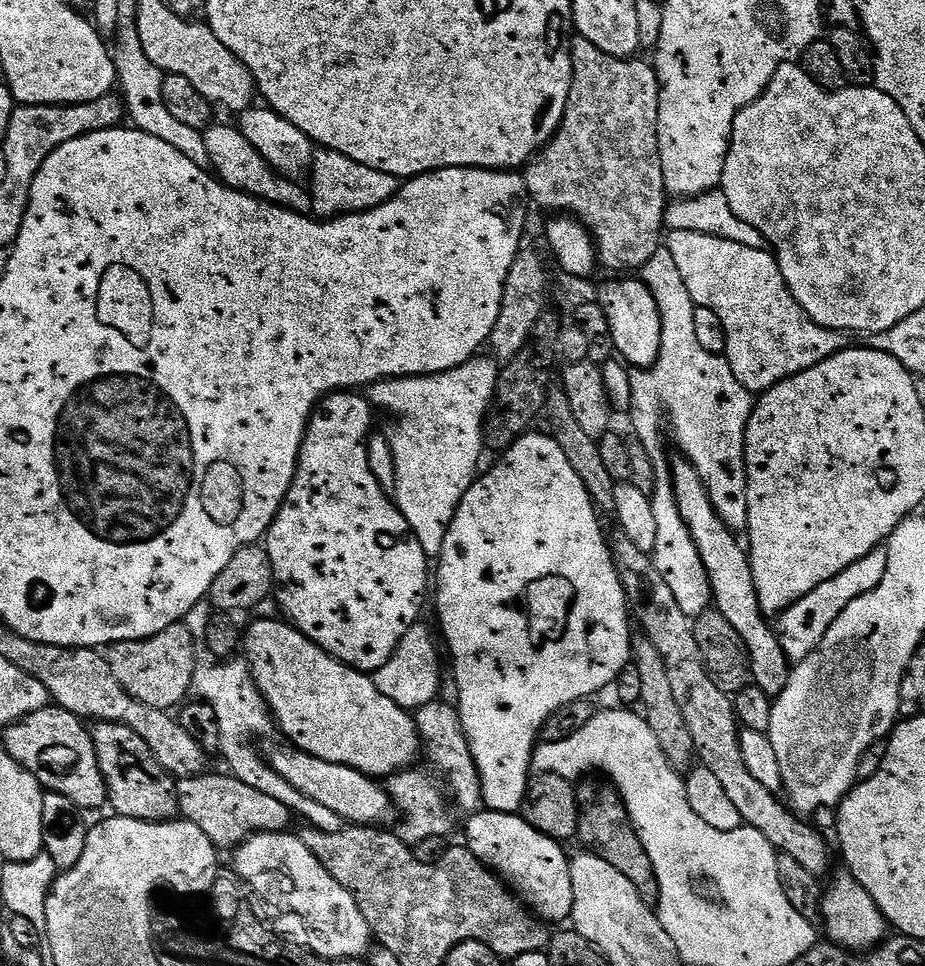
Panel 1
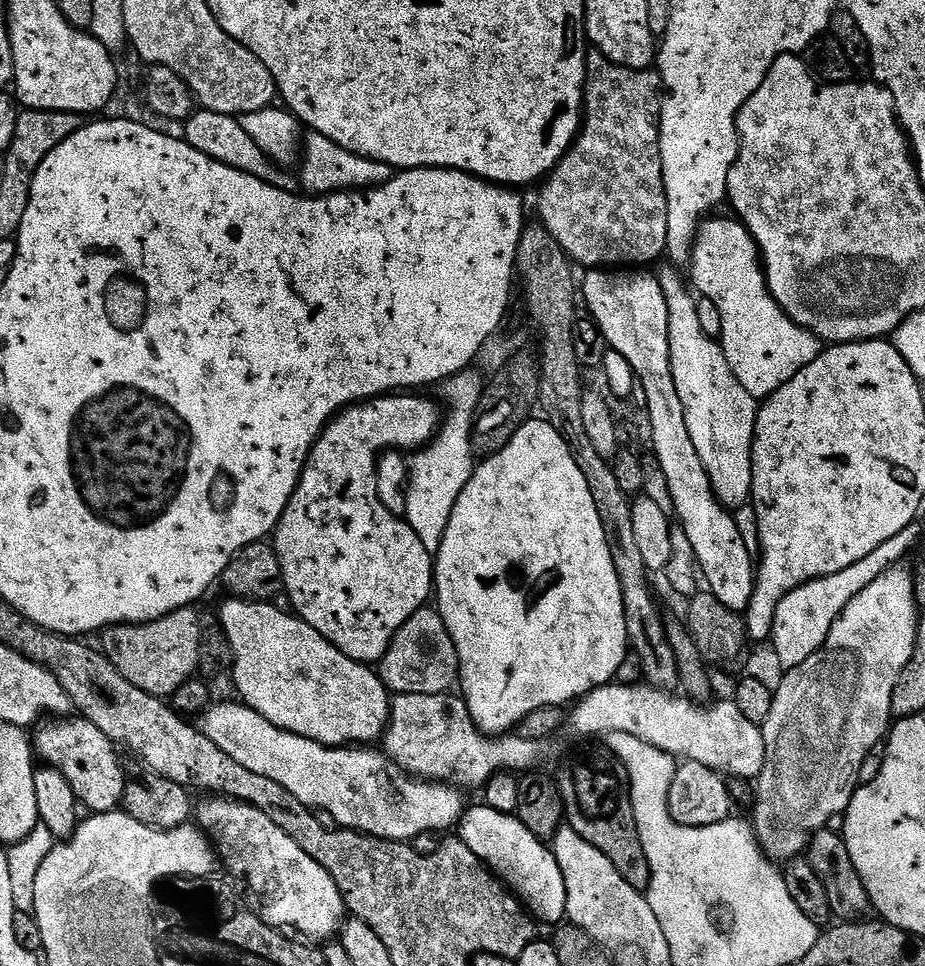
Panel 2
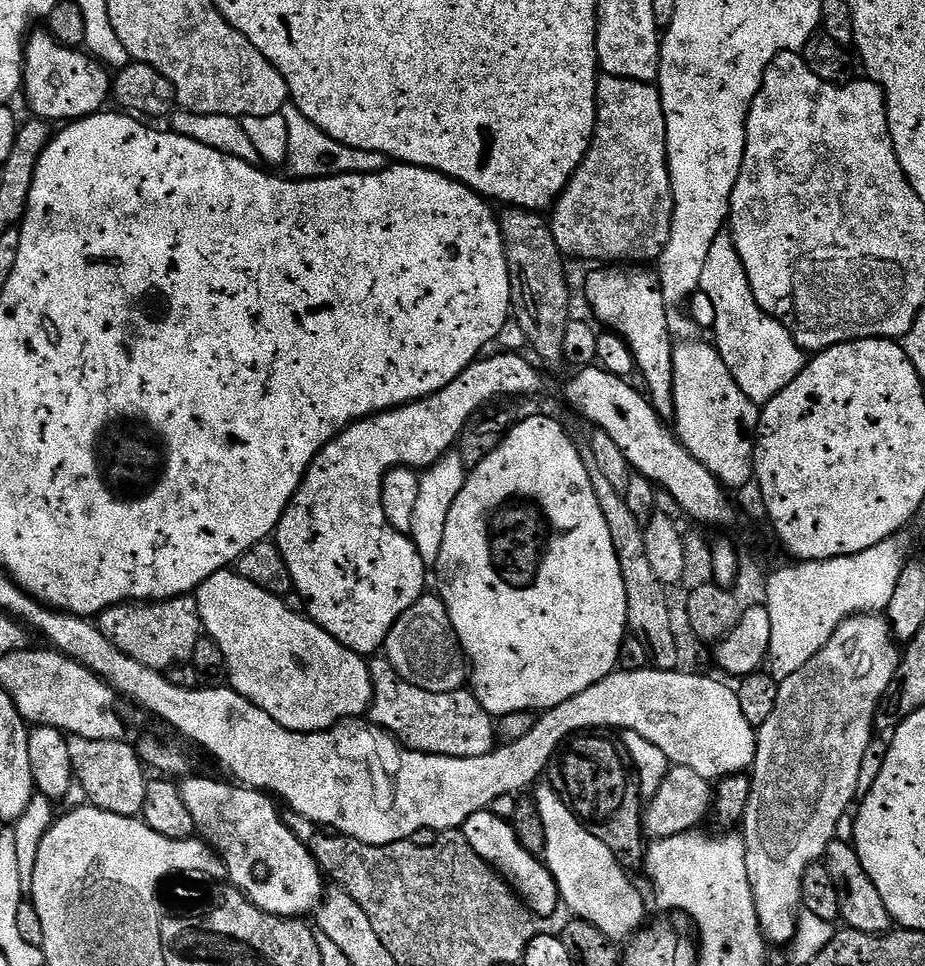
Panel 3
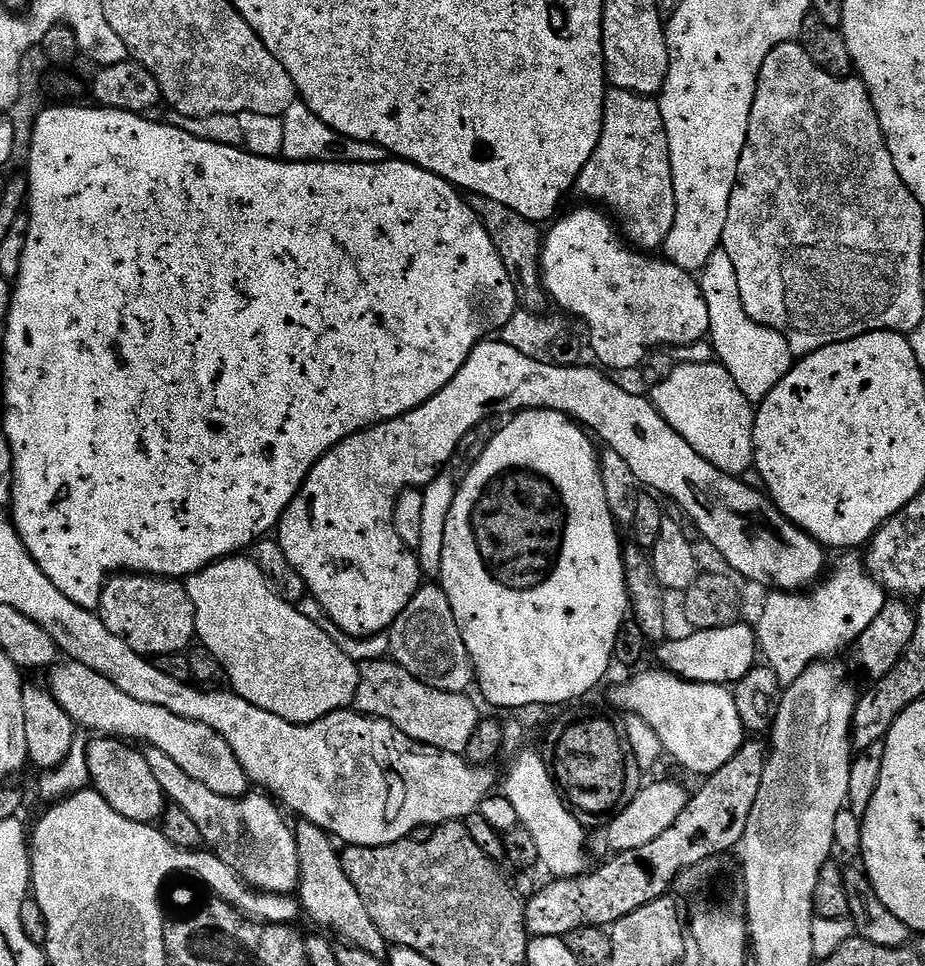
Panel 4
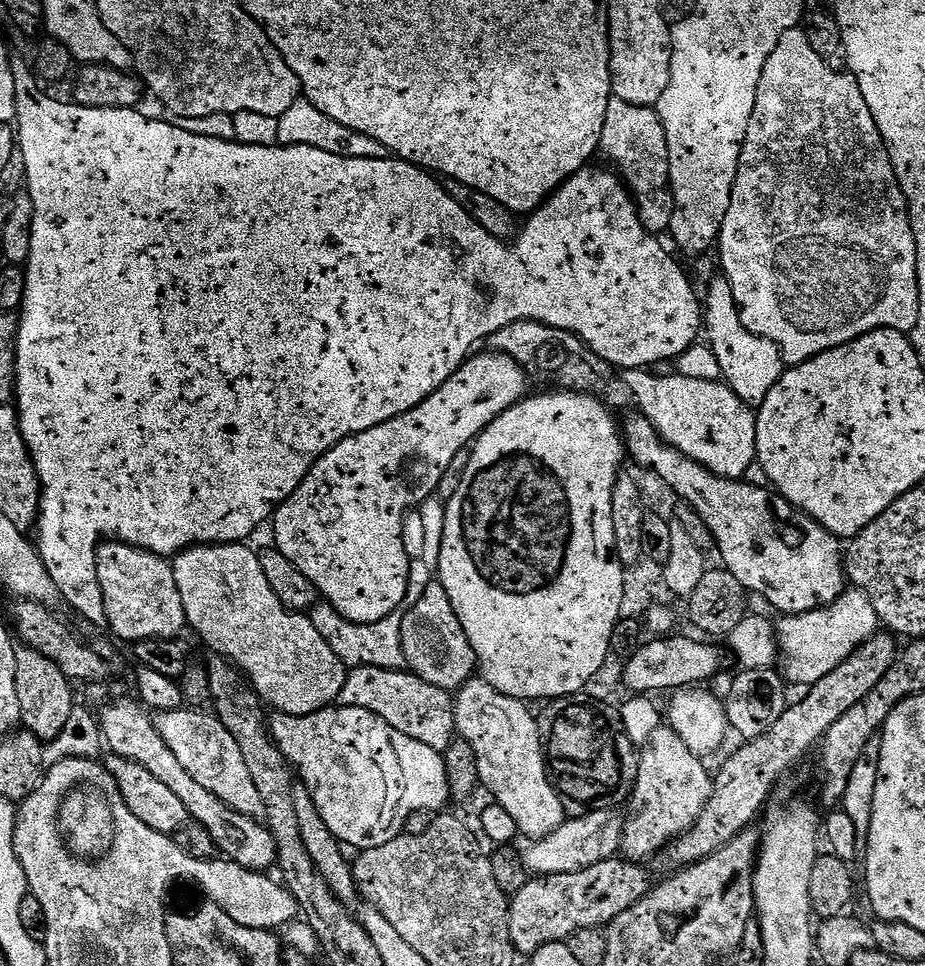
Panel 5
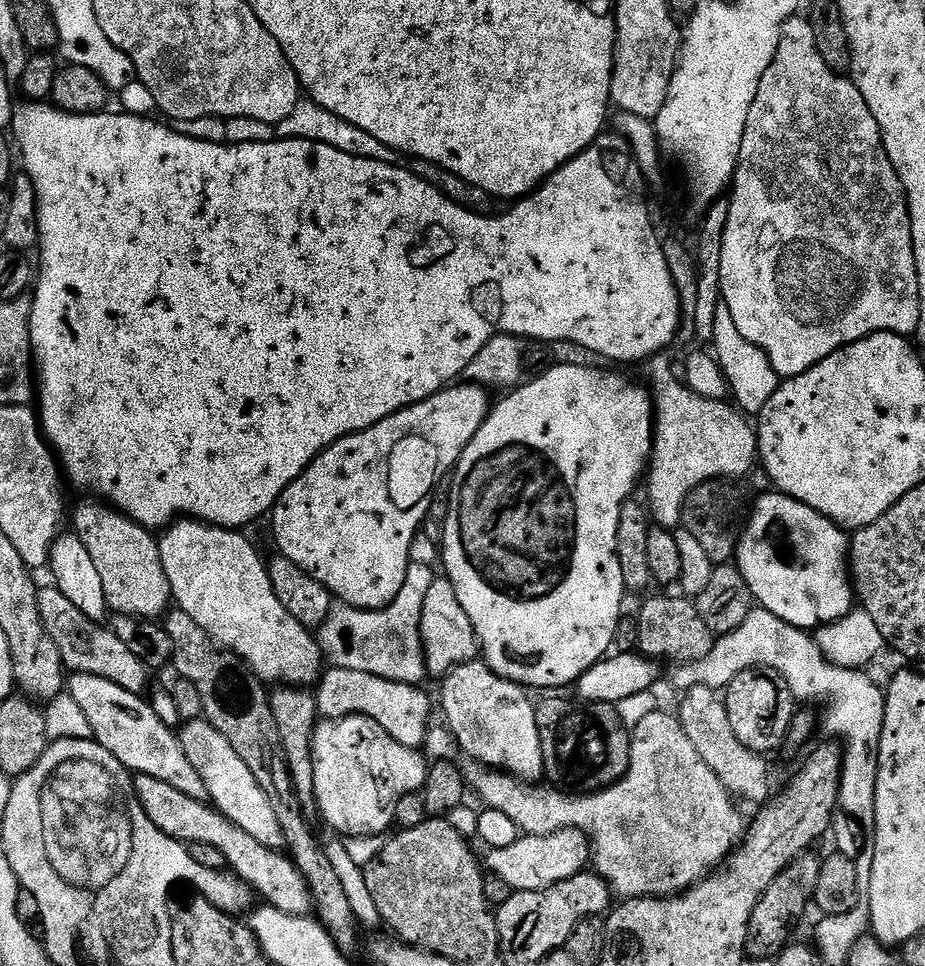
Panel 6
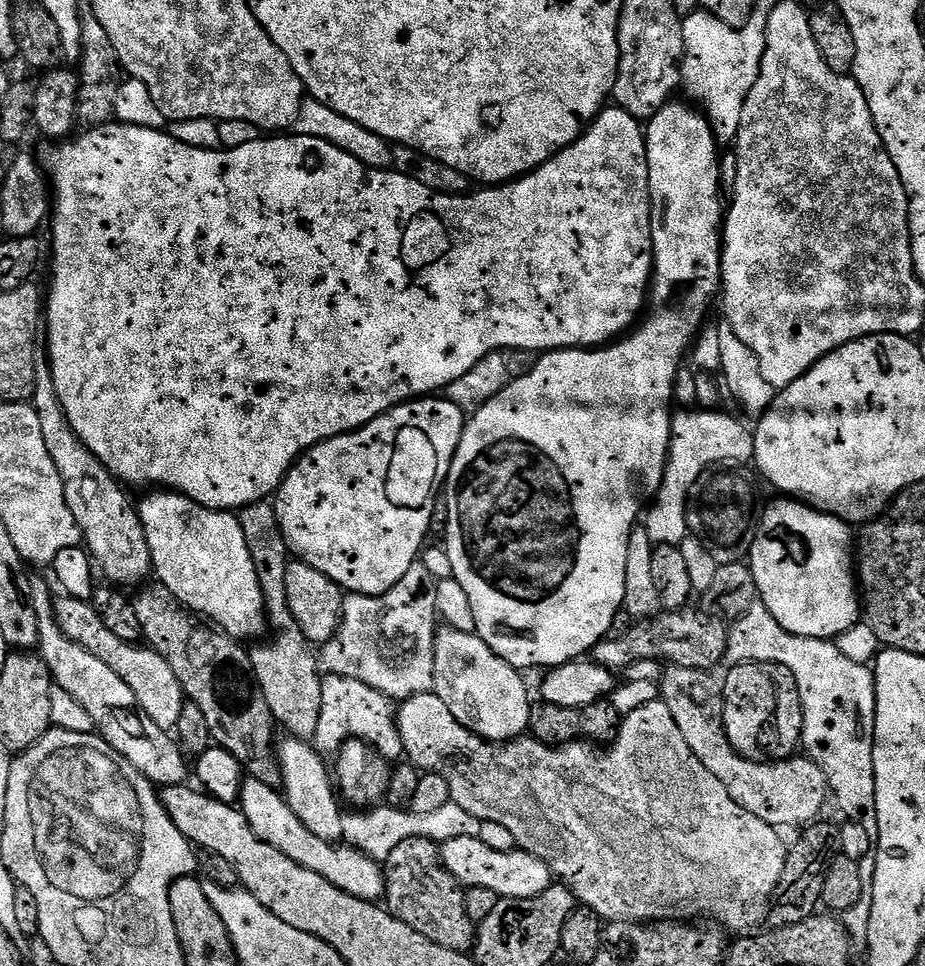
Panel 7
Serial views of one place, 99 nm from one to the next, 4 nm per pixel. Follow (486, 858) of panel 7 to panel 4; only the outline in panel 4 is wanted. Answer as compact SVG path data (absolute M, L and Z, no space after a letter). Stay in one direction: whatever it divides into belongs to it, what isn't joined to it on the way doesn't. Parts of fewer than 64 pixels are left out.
M660 780L657 784L645 783L634 798L634 802L626 806L626 810L611 817L603 826L597 827L600 829L593 836L591 833L591 855L608 858L618 852L638 850L642 846L647 846L649 842L654 842L654 838L660 837L665 830L670 830L674 822L678 822L678 814L686 810L689 799L689 789L684 789L682 785L675 784L672 780Z

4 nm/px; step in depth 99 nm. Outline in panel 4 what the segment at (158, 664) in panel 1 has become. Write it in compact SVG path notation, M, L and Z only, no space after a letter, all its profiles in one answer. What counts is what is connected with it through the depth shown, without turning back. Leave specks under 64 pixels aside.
M113 574L105 582L98 615L106 630L122 636L139 656L155 658L191 649L197 639L196 611L187 587L176 578L136 575L140 574Z

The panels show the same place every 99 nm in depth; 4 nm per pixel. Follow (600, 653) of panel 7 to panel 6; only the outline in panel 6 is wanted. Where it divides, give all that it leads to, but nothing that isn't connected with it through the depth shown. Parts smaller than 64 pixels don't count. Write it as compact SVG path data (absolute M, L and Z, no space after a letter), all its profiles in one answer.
M649 595L640 608L640 621L636 624L636 644L639 655L649 657L657 662L666 659L668 662L690 664L706 658L714 643L714 634L702 622L702 614L696 609L695 603L683 595L652 596Z

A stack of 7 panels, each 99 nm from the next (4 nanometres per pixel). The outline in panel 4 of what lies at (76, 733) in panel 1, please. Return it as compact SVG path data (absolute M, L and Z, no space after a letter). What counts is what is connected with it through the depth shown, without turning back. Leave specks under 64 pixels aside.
M92 738L88 741L89 778L91 787L122 818L130 818L130 822L155 825L163 816L166 797L162 786L158 786L158 778L154 778L154 770L150 770L150 762L146 762L143 751L120 738Z

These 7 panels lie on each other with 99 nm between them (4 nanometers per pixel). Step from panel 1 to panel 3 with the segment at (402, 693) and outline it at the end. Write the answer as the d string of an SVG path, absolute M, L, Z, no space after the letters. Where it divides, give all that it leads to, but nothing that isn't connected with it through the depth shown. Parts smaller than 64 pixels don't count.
M439 595L420 596L418 602L394 622L383 651L406 683L427 692L459 692L469 683L470 665L454 630L454 622L450 622L450 614Z

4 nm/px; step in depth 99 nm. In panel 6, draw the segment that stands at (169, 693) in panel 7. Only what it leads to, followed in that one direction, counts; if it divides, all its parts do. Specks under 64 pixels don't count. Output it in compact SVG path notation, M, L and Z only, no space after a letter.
M55 586L41 587L38 610L42 614L46 634L54 638L54 646L58 646L62 662L69 673L94 674L122 686L122 690L137 694L145 691L143 688L147 686L150 676L148 667L138 658L134 658L134 653L112 633L111 627L86 618L86 614L82 614L82 610L78 610L78 606L74 606L74 602L66 598L63 590Z

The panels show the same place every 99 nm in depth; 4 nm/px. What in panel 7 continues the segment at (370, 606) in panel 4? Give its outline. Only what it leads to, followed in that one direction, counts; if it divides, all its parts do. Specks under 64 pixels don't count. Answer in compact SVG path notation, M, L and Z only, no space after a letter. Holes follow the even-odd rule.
M417 398L408 401L407 404L399 404L397 408L392 408L388 412L384 412L378 418L374 418L365 428L357 428L354 432L343 432L341 436L335 436L329 440L323 440L320 444L315 444L309 452L305 452L295 464L292 465L291 470L288 471L288 476L280 484L280 491L275 493L274 496L274 507L276 510L276 517L278 522L282 526L282 534L286 538L288 543L289 553L295 559L302 561L304 564L309 564L314 566L314 570L318 570L318 574L326 574L326 578L330 578L340 589L345 593L351 594L357 592L363 596L385 596L391 588L398 586L398 582L402 582L402 578L406 578L406 570L410 570L410 566L414 566L421 559L422 549L425 547L426 542L424 539L428 536L428 527L432 524L432 515L436 512L436 499L441 499L442 489L447 485L448 475L450 474L450 466L454 462L454 454L458 450L460 445L460 439L464 434L464 426L466 423L466 412L461 409L454 402L448 400L447 398L441 398L441 400L436 400L440 398ZM776 498L762 512L760 528L756 531L754 546L748 553L756 583L759 603L774 614L777 622L790 634L815 640L832 640L862 620L862 600L854 579L854 532L845 521L829 512L819 512L811 504L795 498Z

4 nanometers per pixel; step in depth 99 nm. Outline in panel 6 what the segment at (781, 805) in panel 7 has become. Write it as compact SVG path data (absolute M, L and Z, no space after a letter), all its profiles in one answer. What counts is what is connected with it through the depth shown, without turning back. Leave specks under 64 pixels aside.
M697 686L694 690L687 692L681 700L684 701L678 709L680 724L686 730L686 738L694 742L694 750L698 750L702 762L710 766L712 773L718 777L724 789L733 797L741 801L742 799L753 800L756 806L763 805L773 795L772 768L764 761L767 759L761 753L751 752L745 744L738 742L730 726L724 696L715 688Z

